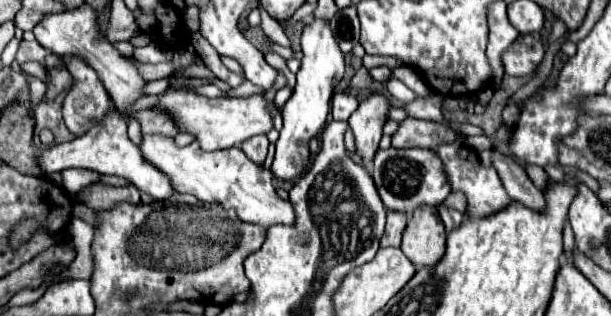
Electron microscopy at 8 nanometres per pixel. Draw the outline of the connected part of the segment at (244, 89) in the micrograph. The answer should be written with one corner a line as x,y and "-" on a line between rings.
244,80
244,84
240,84
238,88
232,88
230,92
227,92
227,97
249,97
253,94
263,94
264,91
255,86
249,80

